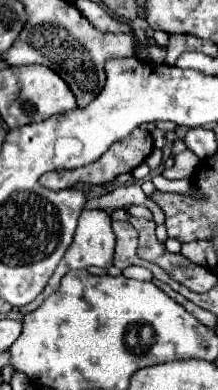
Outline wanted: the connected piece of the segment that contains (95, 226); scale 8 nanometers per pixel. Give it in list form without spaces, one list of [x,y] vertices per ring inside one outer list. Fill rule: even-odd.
[[[91,209],[91,211],[83,211],[81,217],[79,217],[79,225],[77,225],[77,231],[75,231],[75,239],[73,243],[69,245],[69,249],[65,251],[59,267],[55,269],[53,277],[49,279],[47,287],[43,289],[43,293],[25,307],[25,313],[37,309],[51,293],[55,293],[59,289],[59,283],[61,283],[61,277],[71,271],[71,269],[87,269],[87,267],[103,267],[107,269],[113,261],[113,245],[115,245],[115,237],[113,237],[113,231],[111,231],[111,217],[107,211],[99,211],[99,209]]]

